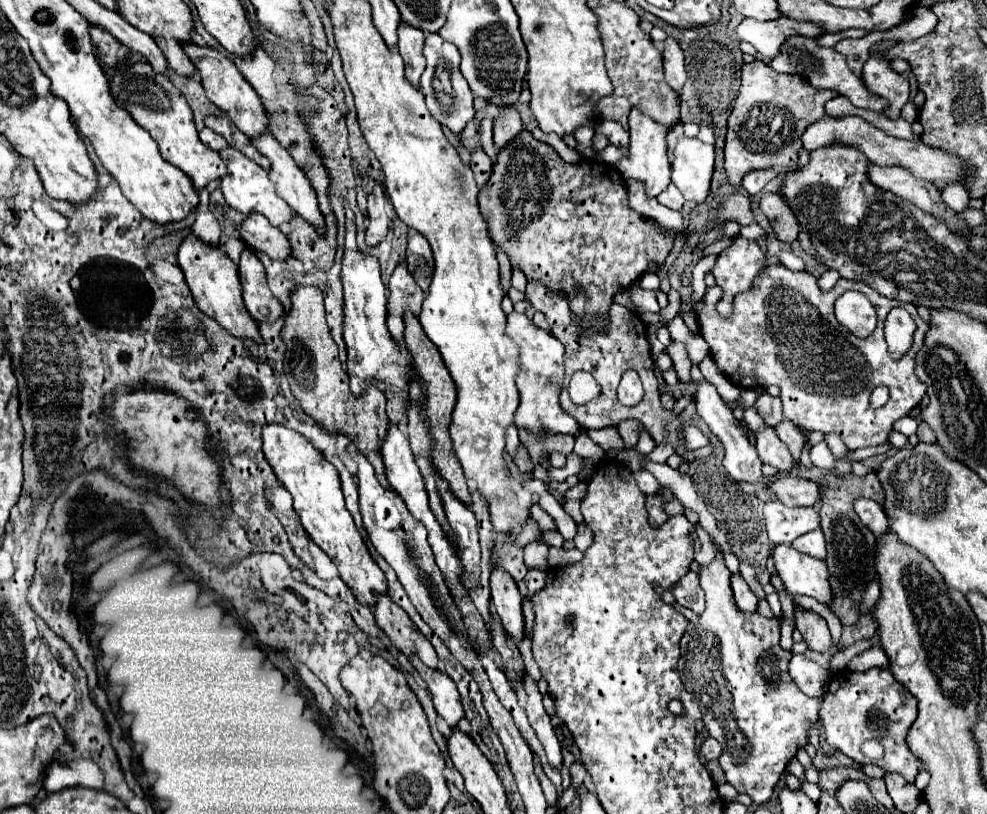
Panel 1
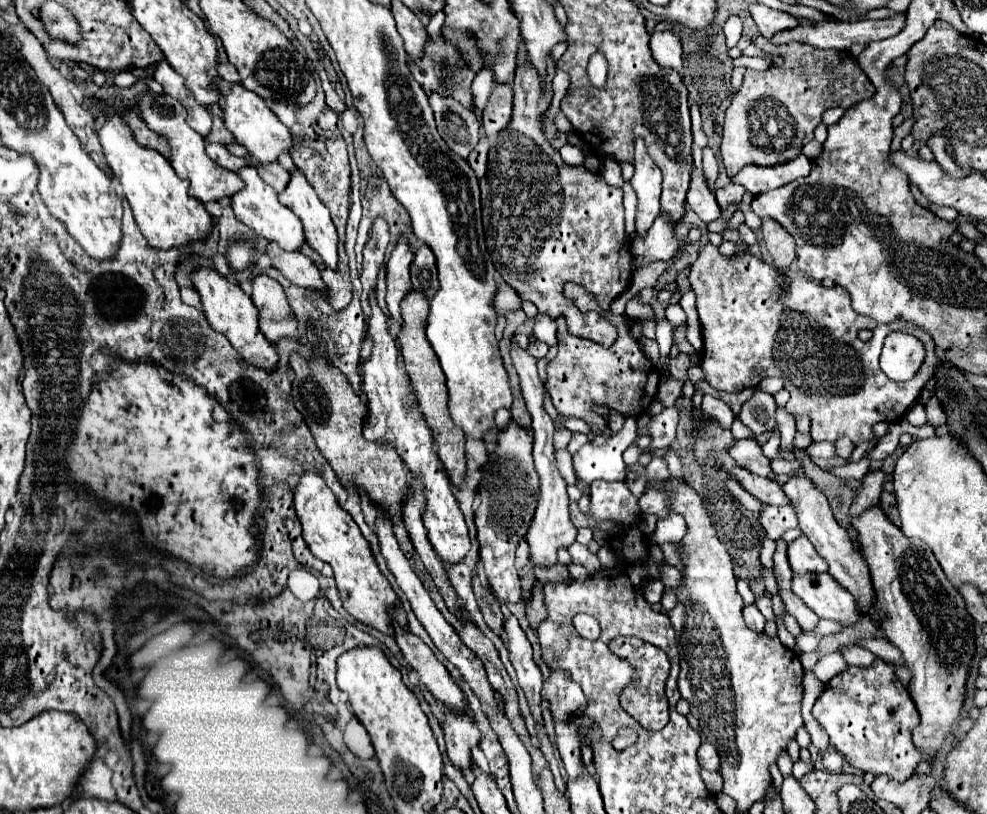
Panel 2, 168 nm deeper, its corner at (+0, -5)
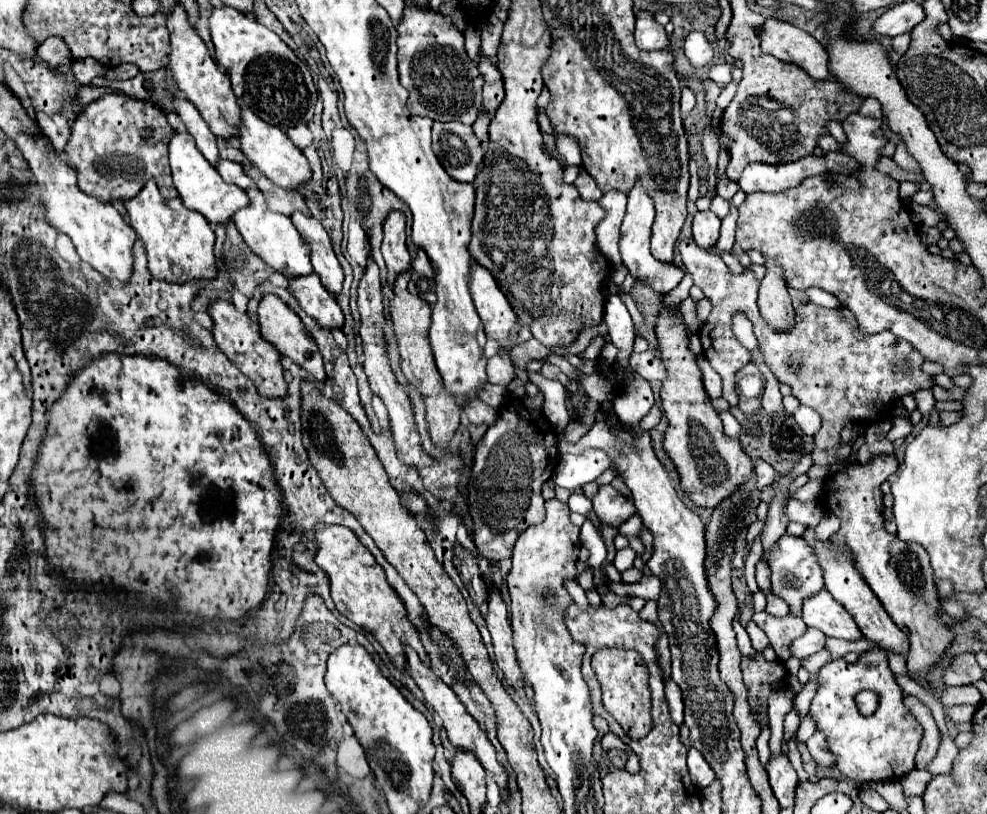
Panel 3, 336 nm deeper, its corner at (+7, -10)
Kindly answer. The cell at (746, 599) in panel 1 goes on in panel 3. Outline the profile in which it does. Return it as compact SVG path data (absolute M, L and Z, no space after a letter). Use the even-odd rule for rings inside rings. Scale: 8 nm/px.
M752 621L748 623L748 627L746 627L746 631L748 631L748 635L750 635L750 639L752 639L752 647L760 653L760 651L764 651L766 647L770 647L770 641L768 641L768 637L760 631L760 627L756 627Z

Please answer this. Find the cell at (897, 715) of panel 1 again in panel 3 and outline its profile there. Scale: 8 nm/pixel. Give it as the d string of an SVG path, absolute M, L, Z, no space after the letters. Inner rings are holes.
M884 649L864 651L856 663L836 659L818 671L818 691L812 699L810 715L826 735L830 751L836 755L836 767L856 783L900 779L914 769L914 757L922 739L922 725L904 705L904 693L888 667ZM870 689L880 695L880 707L874 715L860 715L854 697Z

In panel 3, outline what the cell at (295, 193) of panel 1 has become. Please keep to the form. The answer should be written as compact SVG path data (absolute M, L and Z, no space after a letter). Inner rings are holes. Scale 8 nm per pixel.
M304 213L292 215L292 223L298 229L298 233L302 235L302 239L312 249L314 273L320 277L322 285L332 295L338 295L342 291L344 271L342 271L342 265L338 263L338 259L336 259L336 255L332 251L332 243L330 243L328 233L320 227L320 223L316 223L314 217L308 217Z

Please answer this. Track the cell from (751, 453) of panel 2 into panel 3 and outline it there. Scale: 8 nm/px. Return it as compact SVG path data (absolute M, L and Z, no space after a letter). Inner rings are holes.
M758 459L758 461L754 463L754 471L756 471L756 475L758 475L758 487L760 487L760 489L774 483L776 471L774 471L766 461L760 461L760 459Z

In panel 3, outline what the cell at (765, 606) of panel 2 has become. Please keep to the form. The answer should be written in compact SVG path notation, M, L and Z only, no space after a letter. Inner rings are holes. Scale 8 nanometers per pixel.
M762 611L762 613L754 613L752 621L768 635L778 659L784 659L784 661L790 657L790 649L788 649L790 643L806 631L802 617L792 617L792 615L778 619Z

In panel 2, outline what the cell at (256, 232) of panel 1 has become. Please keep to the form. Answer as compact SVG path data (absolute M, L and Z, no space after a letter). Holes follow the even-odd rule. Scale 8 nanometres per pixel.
M269 242L267 256L273 260L273 266L285 274L287 280L291 280L295 286L303 288L315 288L325 290L325 284L321 282L317 266L301 252L287 252L279 248L275 242Z

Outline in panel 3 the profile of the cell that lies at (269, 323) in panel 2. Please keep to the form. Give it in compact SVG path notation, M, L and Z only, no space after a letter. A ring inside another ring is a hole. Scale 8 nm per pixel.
M266 295L262 301L260 301L260 307L258 307L258 323L260 323L260 333L266 341L272 341L272 345L286 357L292 359L292 363L300 365L302 369L306 369L308 373L314 375L316 381L324 383L326 379L326 373L324 373L324 363L322 363L322 355L316 347L316 341L312 339L312 335L308 333L308 329L304 327L302 319L286 305L282 303L280 299L276 299L274 295Z

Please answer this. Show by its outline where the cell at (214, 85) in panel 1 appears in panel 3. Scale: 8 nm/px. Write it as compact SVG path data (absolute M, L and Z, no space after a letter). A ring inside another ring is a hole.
M246 107L242 109L242 125L240 125L240 143L242 143L242 153L250 159L250 163L264 173L272 183L276 183L278 187L286 187L286 189L296 189L300 185L304 185L310 177L310 165L308 159L304 157L304 153L288 139L288 135L278 129L272 127L270 123L264 123L262 119L258 119L256 115L252 115L252 111L248 111Z

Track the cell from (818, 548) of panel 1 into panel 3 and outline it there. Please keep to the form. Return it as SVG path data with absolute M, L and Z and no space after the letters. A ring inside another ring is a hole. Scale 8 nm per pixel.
M782 535L770 551L768 557L770 563L770 583L772 583L772 593L784 599L790 607L790 615L802 615L802 601L824 589L824 571L820 567L820 561L812 547L802 539L802 537L792 537L792 535Z

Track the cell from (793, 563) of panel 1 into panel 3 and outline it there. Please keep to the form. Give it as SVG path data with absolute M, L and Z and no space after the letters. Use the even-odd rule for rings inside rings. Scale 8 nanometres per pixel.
M826 589L804 601L802 619L808 627L820 629L826 637L838 637L846 641L862 639L862 631L858 631L852 615Z

